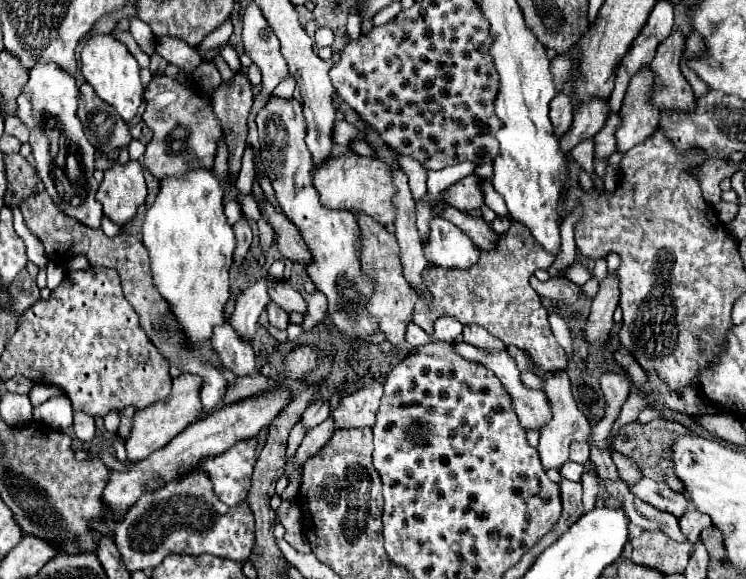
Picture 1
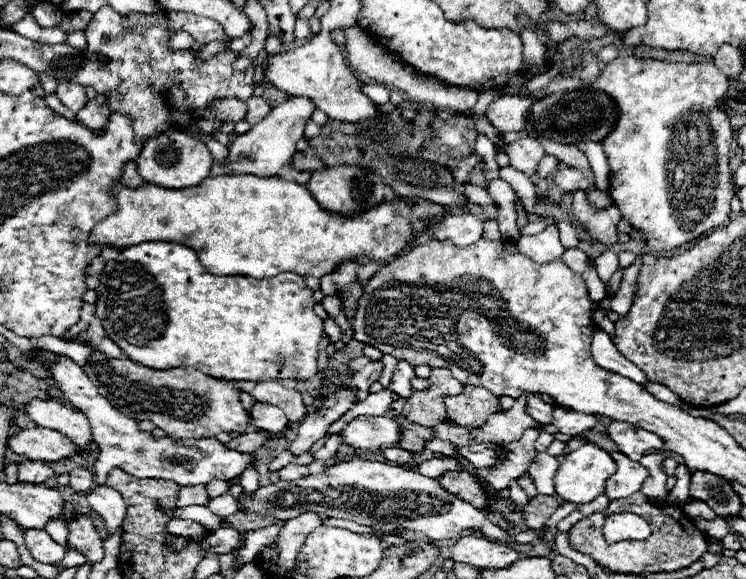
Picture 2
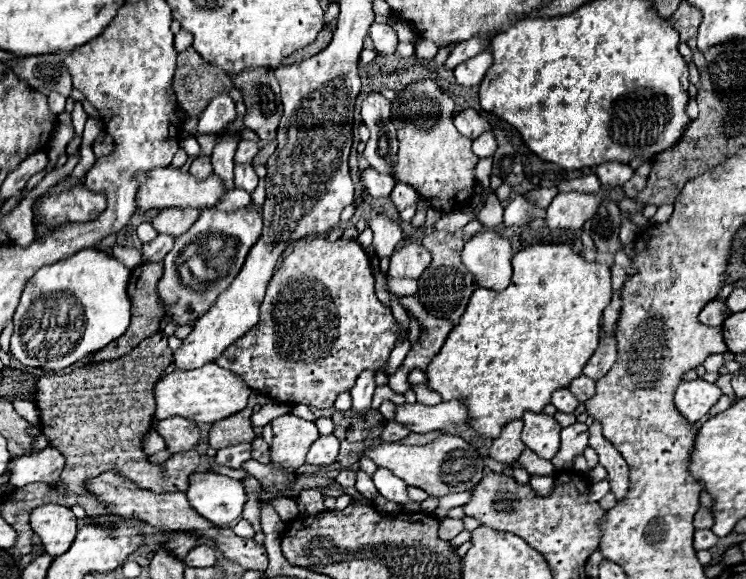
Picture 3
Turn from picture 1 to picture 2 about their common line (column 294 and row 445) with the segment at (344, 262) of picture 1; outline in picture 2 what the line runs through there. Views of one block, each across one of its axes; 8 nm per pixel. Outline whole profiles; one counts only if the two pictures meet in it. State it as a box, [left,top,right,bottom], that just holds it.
[52,356,256,486]

